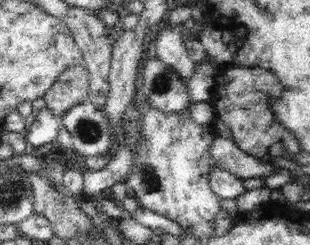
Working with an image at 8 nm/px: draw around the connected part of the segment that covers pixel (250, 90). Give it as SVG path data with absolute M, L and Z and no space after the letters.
M224 66L215 76L215 94L212 103L217 118L230 128L236 146L254 157L265 158L272 144L282 141L286 129L276 122L270 111L270 102L281 96L283 86L273 72L258 67Z

